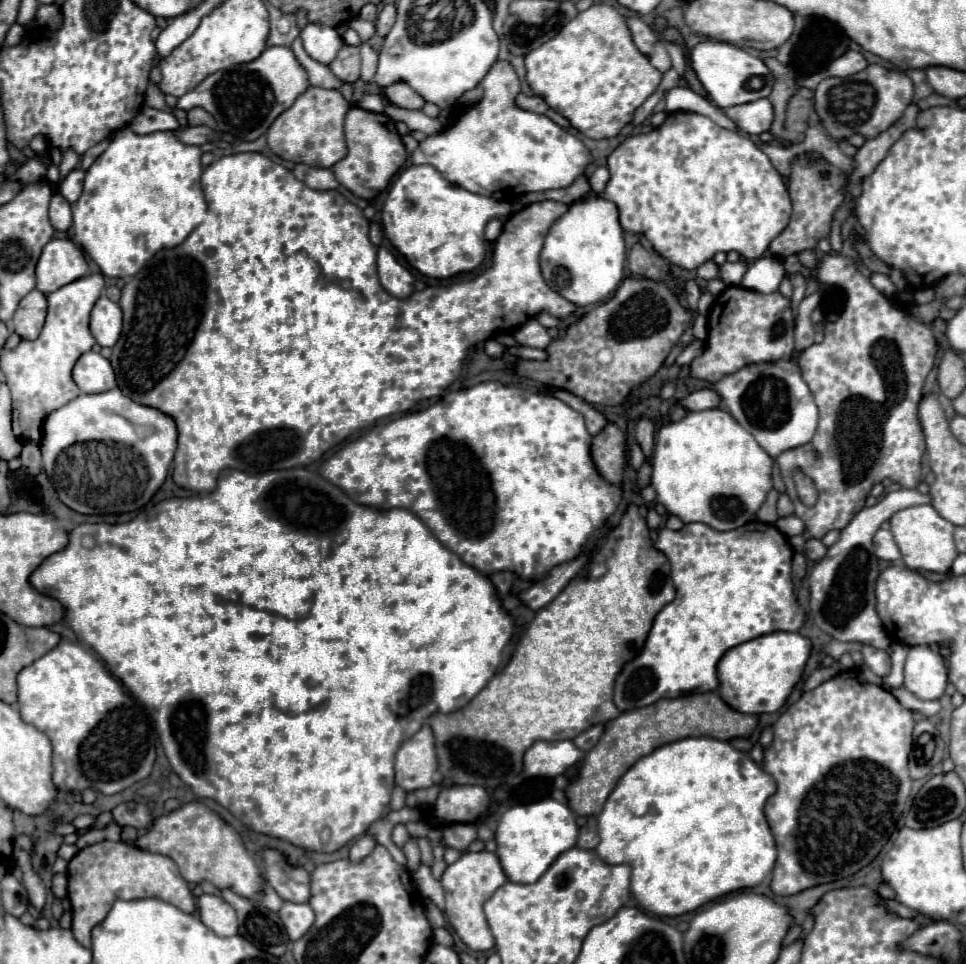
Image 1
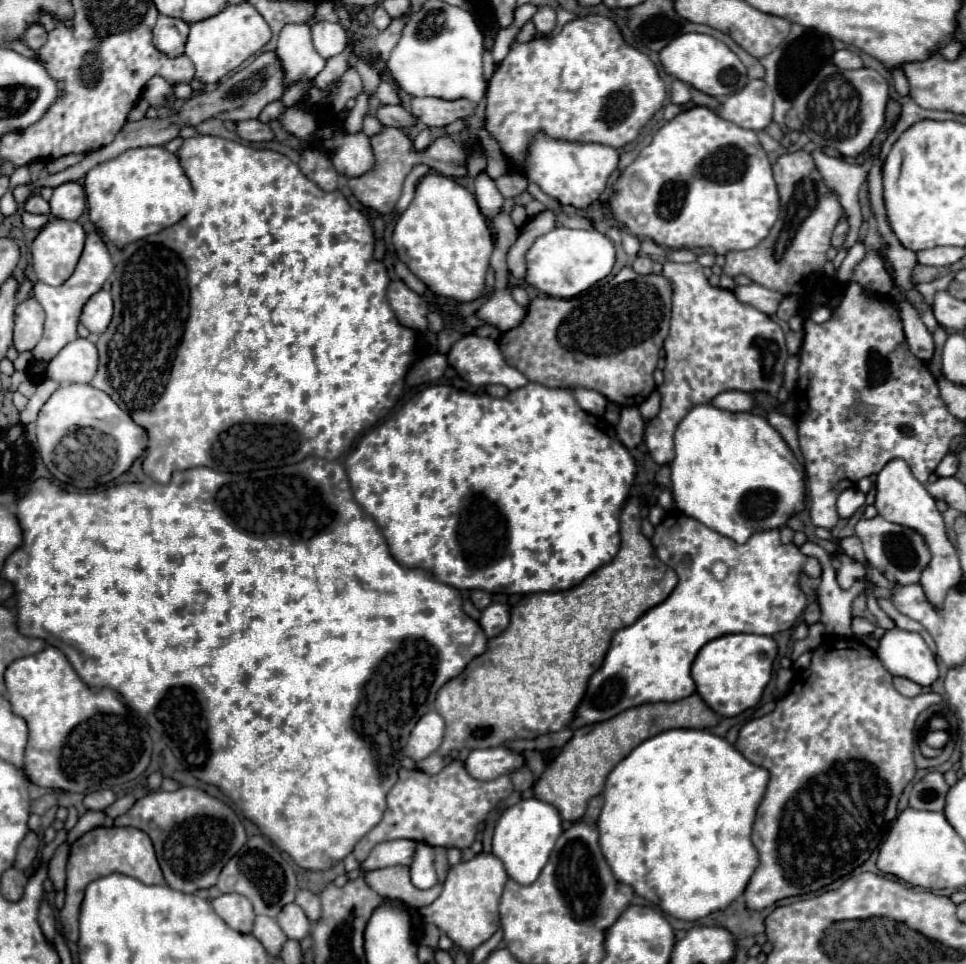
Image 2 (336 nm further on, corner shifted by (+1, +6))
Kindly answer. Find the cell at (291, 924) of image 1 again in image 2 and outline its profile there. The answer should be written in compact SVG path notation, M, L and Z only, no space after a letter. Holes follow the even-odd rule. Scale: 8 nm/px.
M297 904L285 906L285 910L281 910L281 914L277 916L277 922L281 930L287 934L287 938L293 938L293 940L303 940L311 930L309 918Z

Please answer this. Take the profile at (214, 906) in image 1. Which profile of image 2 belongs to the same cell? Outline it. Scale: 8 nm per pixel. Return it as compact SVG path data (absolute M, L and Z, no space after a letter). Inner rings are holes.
M221 894L213 902L213 910L225 920L225 924L241 934L251 934L255 912L251 902L241 894Z

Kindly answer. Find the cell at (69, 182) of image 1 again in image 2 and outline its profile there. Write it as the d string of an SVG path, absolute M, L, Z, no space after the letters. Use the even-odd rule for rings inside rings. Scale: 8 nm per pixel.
M67 182L53 190L53 196L49 200L51 214L63 220L77 220L87 206L85 190L79 182Z

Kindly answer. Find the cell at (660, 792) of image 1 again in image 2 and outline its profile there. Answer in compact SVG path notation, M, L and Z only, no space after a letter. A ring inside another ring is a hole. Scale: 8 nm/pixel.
M667 730L661 732L645 742L641 742L637 748L631 750L631 754L627 758L623 758L615 770L609 774L605 790L603 790L603 810L599 814L597 826L599 826L599 842L601 842L601 852L605 854L605 860L609 862L615 878L619 882L629 884L635 894L643 896L645 900L659 904L659 908L679 920L687 920L687 922L695 922L699 918L705 918L713 912L725 910L735 898L739 898L751 878L751 874L757 868L757 850L751 844L751 830L753 830L753 820L757 814L757 806L765 794L765 786L769 780L769 772L765 768L759 768L755 764L751 764L741 752L737 752L725 738L711 734L709 730Z

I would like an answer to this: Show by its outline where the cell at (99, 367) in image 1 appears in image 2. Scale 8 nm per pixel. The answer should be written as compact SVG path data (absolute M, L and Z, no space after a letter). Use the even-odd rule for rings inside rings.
M75 338L61 348L45 368L45 376L59 382L91 382L97 372L97 348L87 338Z

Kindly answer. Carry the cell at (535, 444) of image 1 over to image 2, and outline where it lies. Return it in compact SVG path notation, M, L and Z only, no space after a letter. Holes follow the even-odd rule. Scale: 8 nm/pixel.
M529 382L523 388L511 390L505 398L471 394L449 384L427 386L425 390L415 394L395 416L375 426L359 440L357 448L351 452L351 464L349 456L345 460L345 470L351 480L355 500L377 522L389 544L389 552L401 566L427 570L437 582L443 582L457 590L479 588L491 594L535 594L569 590L603 564L609 564L619 550L619 514L635 480L635 460L619 442L615 426L609 424L605 418L597 418L581 410L571 390L547 388L537 382Z

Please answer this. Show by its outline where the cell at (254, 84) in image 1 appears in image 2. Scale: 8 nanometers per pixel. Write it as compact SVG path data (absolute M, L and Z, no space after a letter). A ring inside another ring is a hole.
M307 22L283 26L277 42L277 56L287 70L289 84L297 80L313 80L325 68L325 60L313 46L311 26Z

